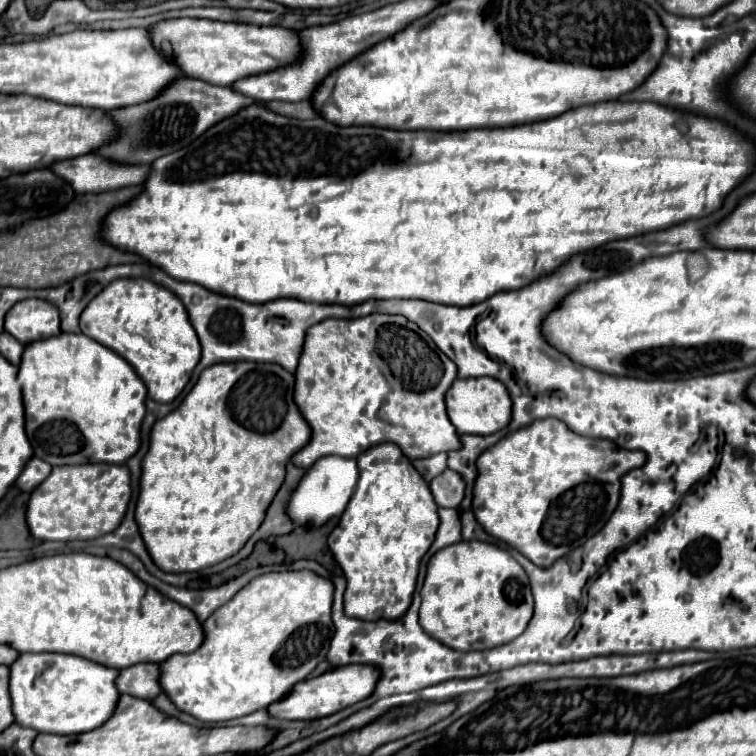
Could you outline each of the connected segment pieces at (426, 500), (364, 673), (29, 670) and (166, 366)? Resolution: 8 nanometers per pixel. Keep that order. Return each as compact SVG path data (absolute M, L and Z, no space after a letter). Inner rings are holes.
M381 443L357 457L359 483L339 529L329 535L329 549L347 577L345 613L377 621L399 619L411 605L419 561L431 547L437 527L437 503L429 485L395 443Z
M353 663L345 667L335 667L319 677L305 679L305 683L297 683L297 687L293 687L293 691L285 695L285 699L279 699L277 703L273 703L273 707L269 707L269 713L277 719L287 719L287 721L321 719L349 705L355 705L357 701L363 701L369 693L373 693L377 681L379 681L379 669L373 665Z
M25 653L11 665L11 701L13 701L13 713L15 723L23 727L37 729L41 733L55 733L55 735L73 735L73 733L85 733L91 729L101 727L115 711L121 693L117 691L117 679L119 671L113 667L101 667L101 663L93 663L89 659L81 659L77 655L63 655L63 653ZM39 677L39 685L33 687L35 679Z
M141 277L115 279L81 313L81 333L127 359L147 385L149 397L171 403L189 383L201 345L183 303L169 289Z

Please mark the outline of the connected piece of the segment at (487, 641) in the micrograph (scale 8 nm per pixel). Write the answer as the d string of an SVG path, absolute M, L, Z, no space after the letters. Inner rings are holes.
M459 541L437 551L421 587L419 625L455 651L483 651L519 637L533 615L533 595L523 567L501 547Z

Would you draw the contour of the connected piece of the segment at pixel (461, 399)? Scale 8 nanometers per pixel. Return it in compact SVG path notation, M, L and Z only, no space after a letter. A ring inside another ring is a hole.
M477 377L477 379L455 379L445 395L447 415L455 425L457 433L473 433L473 435L491 435L501 431L511 421L511 397L507 387L493 377Z

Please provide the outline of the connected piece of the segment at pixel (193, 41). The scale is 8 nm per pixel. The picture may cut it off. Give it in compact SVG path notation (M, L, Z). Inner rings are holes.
M169 19L167 23L157 23L153 25L153 45L165 59L177 63L185 75L211 85L233 85L241 77L285 67L285 63L293 63L301 55L299 31L281 25L259 27L209 19Z

